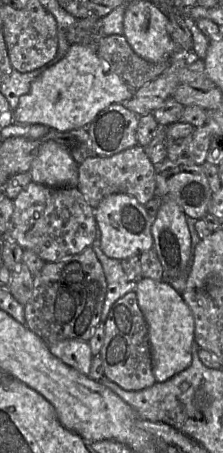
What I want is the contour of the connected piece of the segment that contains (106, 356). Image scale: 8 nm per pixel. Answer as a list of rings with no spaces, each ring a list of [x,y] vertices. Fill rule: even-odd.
[[[128,292],[113,304],[105,320],[104,331],[104,342],[99,353],[104,376],[126,391],[140,391],[155,384],[148,325],[135,292]]]

